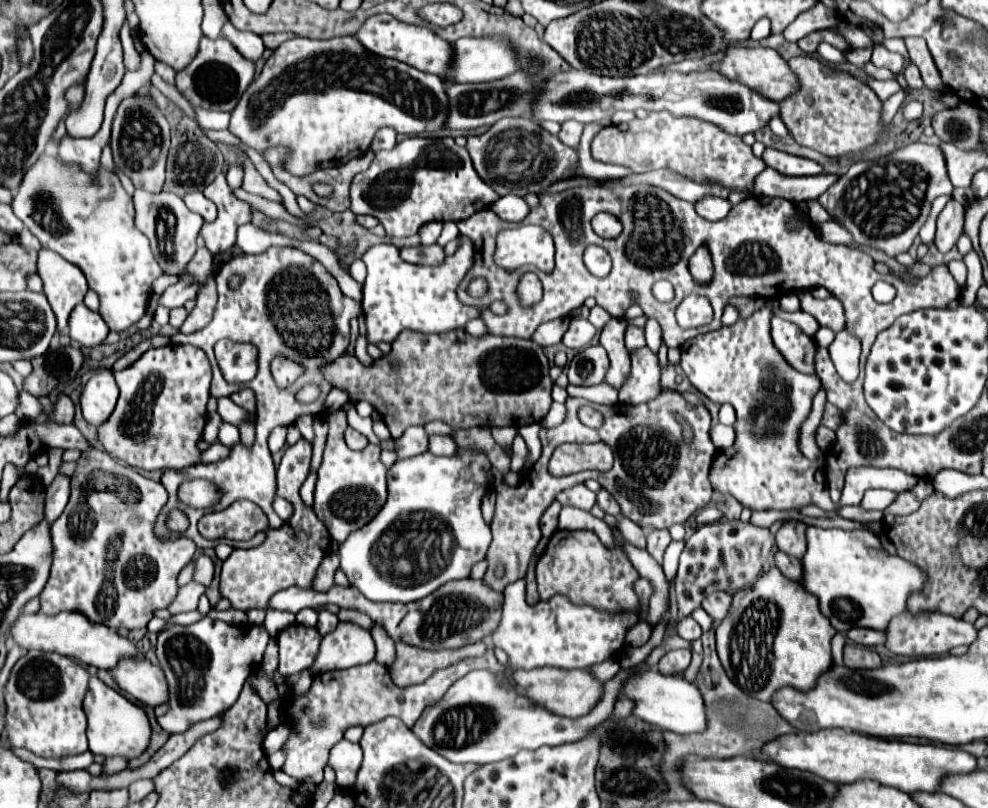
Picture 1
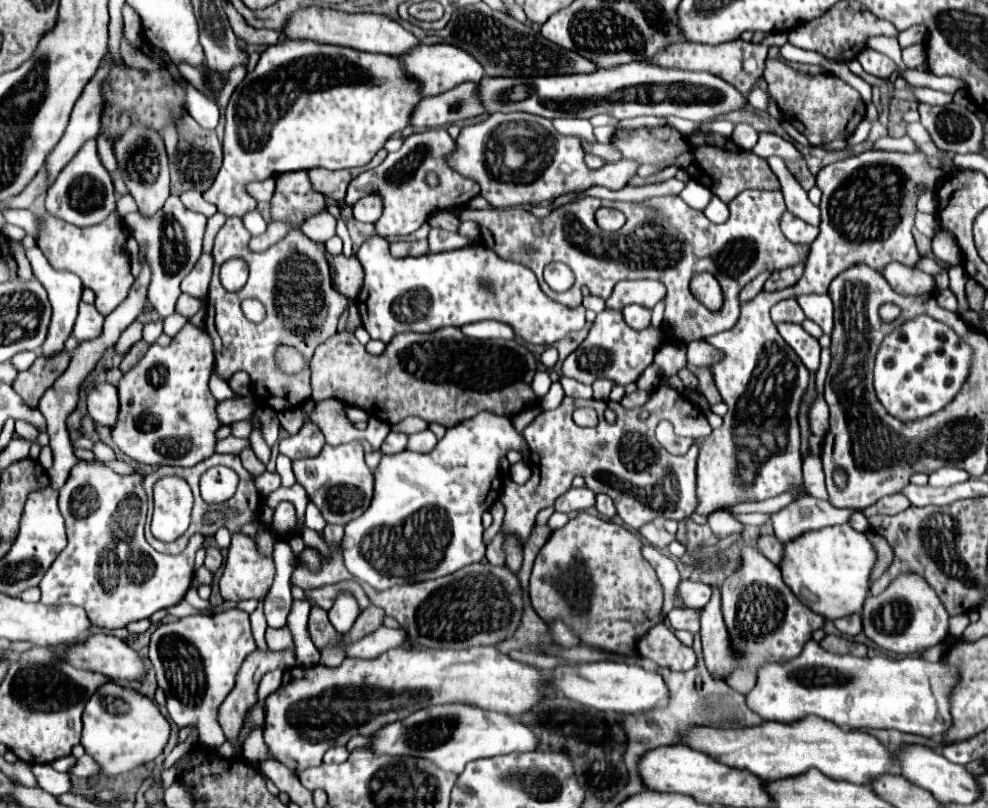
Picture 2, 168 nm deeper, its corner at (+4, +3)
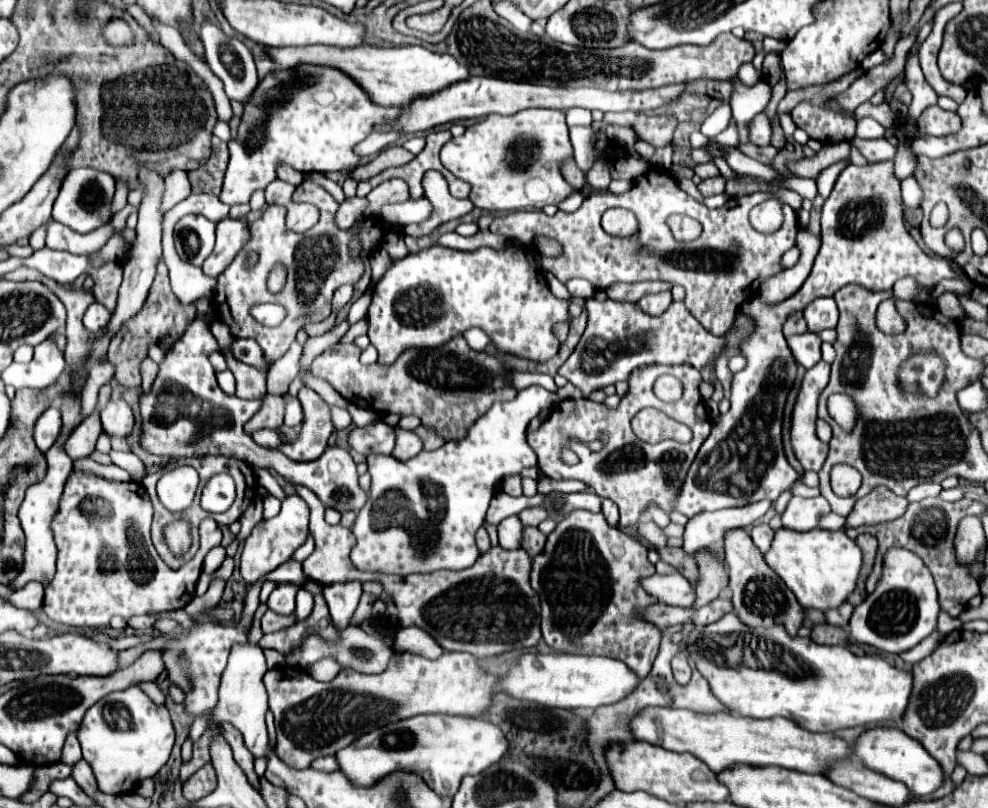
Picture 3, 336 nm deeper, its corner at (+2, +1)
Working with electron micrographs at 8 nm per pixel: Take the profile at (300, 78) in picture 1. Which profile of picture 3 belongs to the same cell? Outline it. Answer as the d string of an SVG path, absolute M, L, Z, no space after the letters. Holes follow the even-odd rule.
M300 65L288 71L276 71L266 75L260 85L256 87L250 103L244 103L242 123L238 127L236 137L228 143L230 147L230 163L226 169L224 185L220 199L228 205L248 203L250 195L256 189L264 189L270 181L276 179L276 163L286 161L294 169L308 173L308 171L340 171L340 169L354 169L358 163L358 155L352 151L356 143L364 141L376 123L384 123L388 119L396 119L400 113L398 107L380 107L374 105L364 91L352 83L344 73L330 69L330 67L316 67L316 65Z

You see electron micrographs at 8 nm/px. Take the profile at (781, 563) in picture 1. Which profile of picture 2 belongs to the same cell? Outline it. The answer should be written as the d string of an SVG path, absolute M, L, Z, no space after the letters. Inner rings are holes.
M762 535L758 539L758 549L774 563L780 565L782 557L784 557L784 545L774 537L774 535Z

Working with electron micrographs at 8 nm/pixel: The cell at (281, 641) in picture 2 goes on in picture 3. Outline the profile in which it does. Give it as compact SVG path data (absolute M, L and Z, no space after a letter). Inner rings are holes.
M268 609L264 613L264 617L262 617L262 631L264 633L274 633L274 631L290 627L292 623L296 623L296 613L292 613L292 615L280 615L280 613Z

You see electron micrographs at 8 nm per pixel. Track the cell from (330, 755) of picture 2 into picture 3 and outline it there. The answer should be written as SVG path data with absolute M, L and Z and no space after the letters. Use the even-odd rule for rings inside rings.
M320 757L310 763L312 769L316 771L336 771L336 757Z

